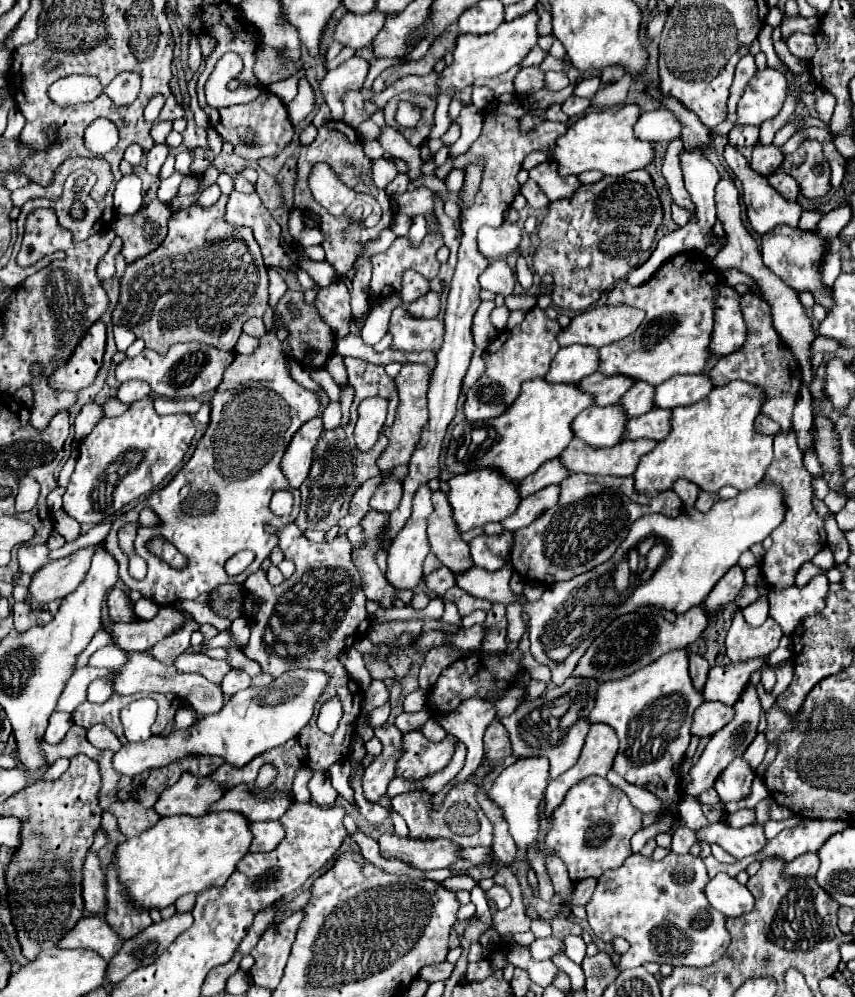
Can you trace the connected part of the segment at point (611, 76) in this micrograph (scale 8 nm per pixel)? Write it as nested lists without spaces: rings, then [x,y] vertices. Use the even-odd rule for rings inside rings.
[[[609,66],[602,71],[601,82],[603,84],[613,83],[621,79],[626,74],[625,70],[620,66]]]

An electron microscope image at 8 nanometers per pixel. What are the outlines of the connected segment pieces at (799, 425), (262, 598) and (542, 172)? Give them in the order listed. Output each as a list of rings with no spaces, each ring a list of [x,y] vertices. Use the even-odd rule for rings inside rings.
[[[803,384],[801,390],[799,390],[799,398],[797,398],[797,404],[793,408],[793,428],[797,432],[797,440],[799,440],[799,448],[803,452],[807,450],[813,450],[811,446],[811,436],[809,436],[809,428],[813,424],[813,414],[811,414],[811,396],[809,396],[809,390],[807,386]]]
[[[295,522],[283,526],[283,530],[275,532],[279,536],[279,546],[285,552],[287,560],[293,560],[297,570],[295,574],[279,586],[271,586],[265,572],[259,570],[245,580],[245,588],[259,598],[259,608],[251,618],[251,640],[245,646],[245,654],[259,662],[263,672],[271,678],[279,678],[281,674],[305,668],[305,670],[321,670],[331,676],[323,696],[317,700],[315,710],[319,712],[321,704],[339,694],[343,702],[343,718],[341,728],[335,734],[325,734],[317,728],[317,712],[309,720],[307,728],[299,736],[301,748],[307,756],[307,766],[311,770],[327,772],[329,766],[337,760],[347,758],[349,742],[355,730],[355,720],[361,712],[363,692],[357,682],[353,682],[351,674],[341,666],[337,654],[353,642],[363,640],[369,630],[369,614],[365,610],[365,598],[361,590],[361,580],[357,576],[357,568],[351,562],[351,552],[347,552],[347,536],[337,536],[333,542],[313,542],[307,540]]]
[[[551,158],[545,160],[543,164],[535,166],[535,168],[529,172],[529,176],[541,186],[541,190],[547,194],[547,198],[549,198],[551,202],[573,196],[573,192],[581,186],[581,182],[579,182],[577,176],[561,178],[561,176],[557,174],[557,164],[555,164]]]

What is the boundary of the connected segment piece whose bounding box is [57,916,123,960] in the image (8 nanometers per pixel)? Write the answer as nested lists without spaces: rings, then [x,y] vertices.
[[[99,916],[81,918],[59,942],[59,948],[85,948],[97,952],[103,960],[111,960],[123,946],[121,938]]]

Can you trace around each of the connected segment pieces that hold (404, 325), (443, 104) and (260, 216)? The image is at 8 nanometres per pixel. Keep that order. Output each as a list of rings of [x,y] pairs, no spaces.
[[[399,306],[395,308],[395,312],[391,312],[389,332],[393,334],[391,348],[405,350],[405,352],[423,352],[423,350],[437,352],[443,342],[441,320],[415,318],[407,312],[405,306]]]
[[[535,10],[521,16],[521,18],[515,18],[511,22],[503,22],[499,24],[499,28],[495,32],[489,32],[487,36],[471,36],[471,34],[461,34],[457,36],[457,42],[455,42],[455,50],[453,50],[453,64],[447,66],[443,72],[441,72],[441,78],[439,78],[439,94],[437,94],[437,112],[435,112],[435,128],[431,130],[429,134],[429,152],[431,156],[435,156],[441,148],[443,148],[443,142],[439,140],[447,130],[449,126],[453,124],[451,122],[451,116],[449,116],[449,102],[455,94],[459,94],[461,90],[465,90],[467,86],[473,86],[473,82],[477,78],[495,78],[503,72],[507,72],[509,68],[521,64],[521,60],[529,54],[529,50],[537,44],[537,14]]]
[[[231,192],[229,204],[227,204],[225,220],[227,220],[229,224],[235,224],[235,226],[249,226],[249,228],[253,230],[253,236],[255,236],[257,244],[261,246],[265,264],[267,264],[269,268],[283,268],[285,272],[295,274],[295,270],[299,268],[299,254],[295,252],[293,244],[285,244],[285,242],[283,242],[281,226],[273,220],[273,216],[269,214],[269,210],[263,206],[263,202],[261,202],[261,198],[259,198],[257,192],[253,192],[253,194]]]

